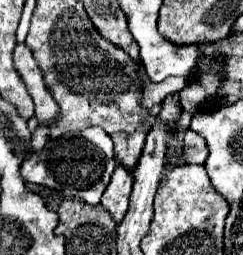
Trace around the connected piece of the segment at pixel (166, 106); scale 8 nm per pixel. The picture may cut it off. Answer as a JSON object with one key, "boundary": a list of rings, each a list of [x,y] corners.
{"boundary":[[[168,95],[162,101],[162,109],[158,113],[158,119],[164,119],[164,123],[168,123],[168,119],[176,119],[176,115],[180,115],[180,111],[182,111],[180,103],[176,103],[176,101],[180,101],[178,95]]]}

